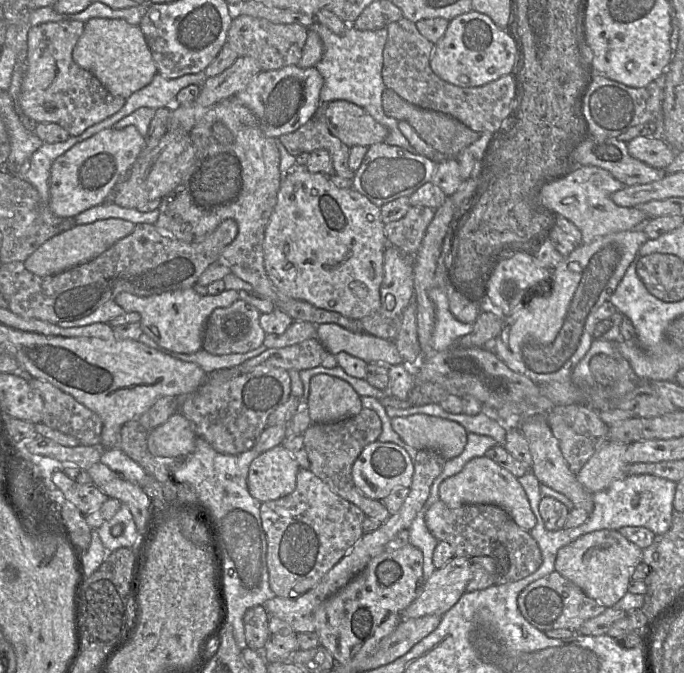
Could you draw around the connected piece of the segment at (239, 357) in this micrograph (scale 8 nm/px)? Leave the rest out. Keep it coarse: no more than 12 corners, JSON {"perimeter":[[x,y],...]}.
{"perimeter":[[144,332],[139,341],[172,357],[199,365],[207,375],[238,366],[267,349],[212,355],[204,349],[184,354],[162,347]]}

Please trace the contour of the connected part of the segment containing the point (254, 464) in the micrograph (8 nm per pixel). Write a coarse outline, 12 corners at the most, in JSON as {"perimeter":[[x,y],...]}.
{"perimeter":[[283,445],[250,464],[248,490],[262,502],[291,494],[299,465]]}

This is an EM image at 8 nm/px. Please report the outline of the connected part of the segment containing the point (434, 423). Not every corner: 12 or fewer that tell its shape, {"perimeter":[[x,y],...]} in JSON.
{"perimeter":[[426,414],[391,418],[393,430],[414,449],[446,461],[459,456],[468,432]]}

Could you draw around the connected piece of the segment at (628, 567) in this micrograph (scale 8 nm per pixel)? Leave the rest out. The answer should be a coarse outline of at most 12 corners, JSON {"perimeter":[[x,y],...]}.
{"perimeter":[[618,530],[559,549],[555,570],[610,608],[628,592],[641,548]]}

